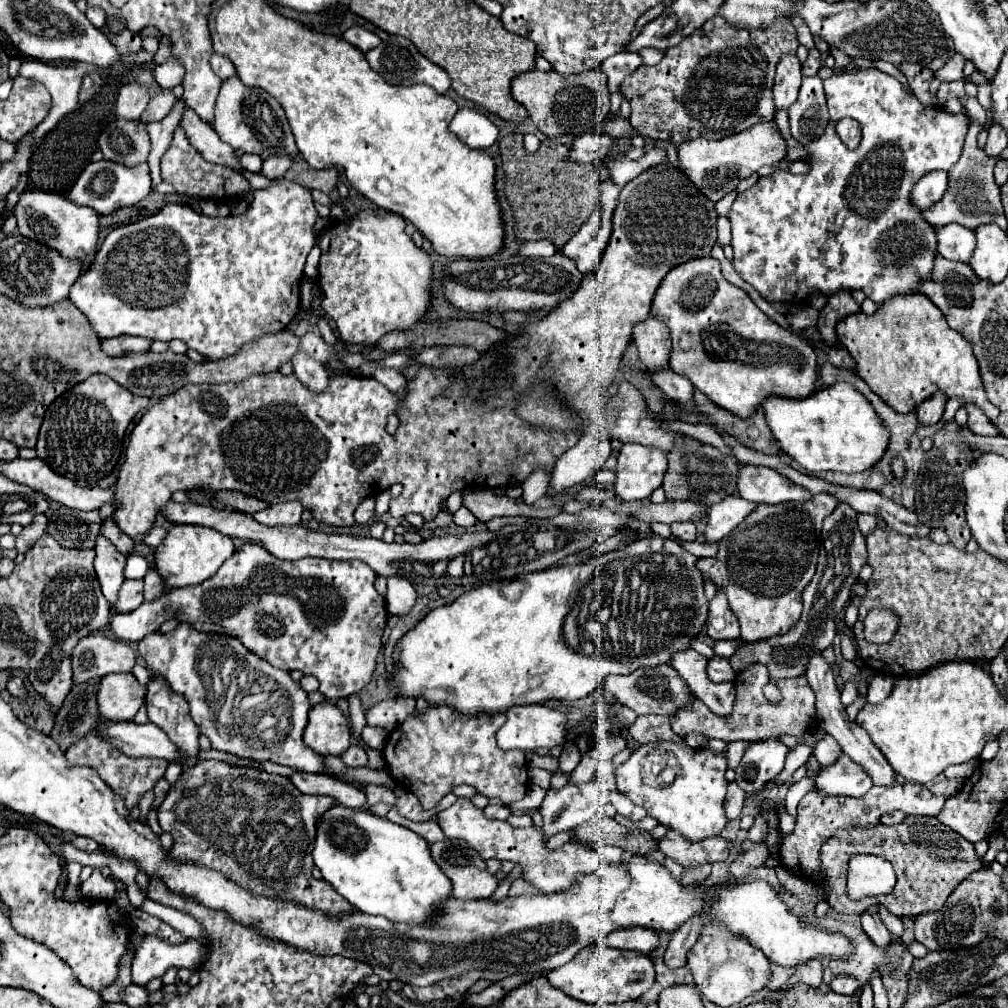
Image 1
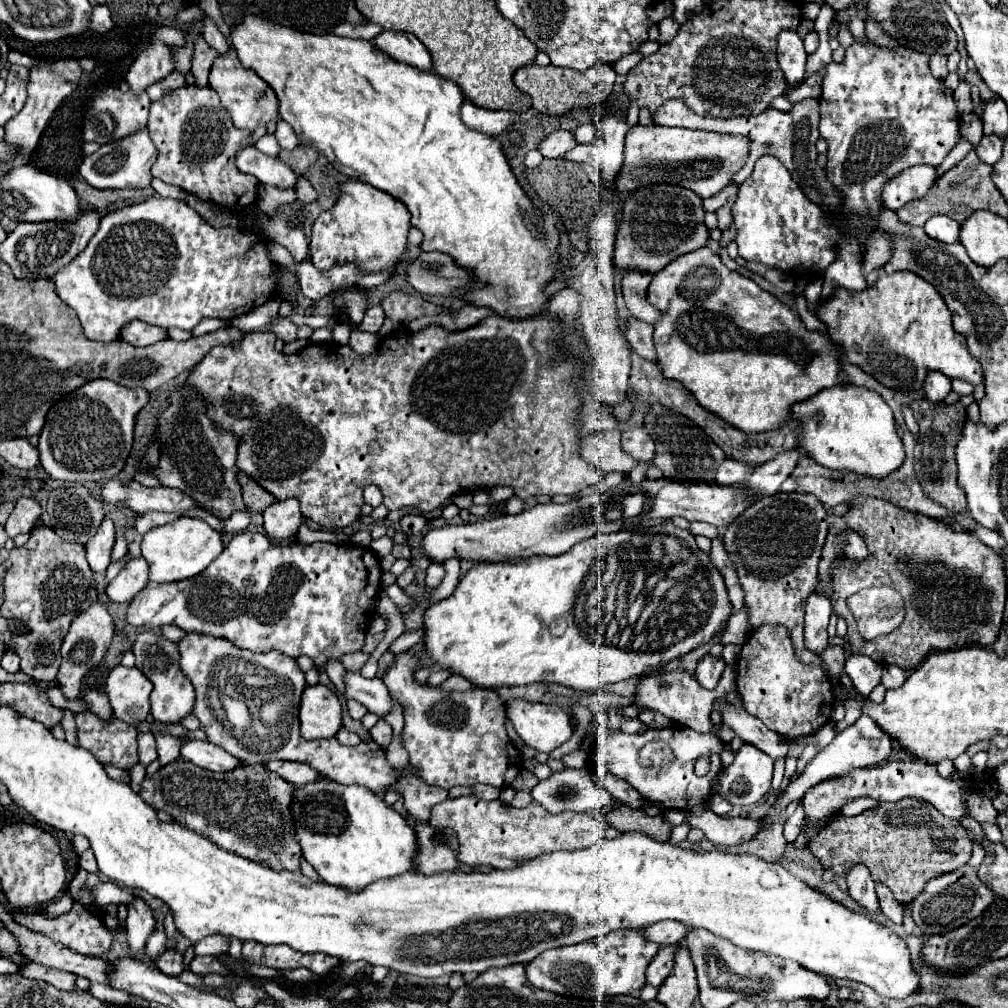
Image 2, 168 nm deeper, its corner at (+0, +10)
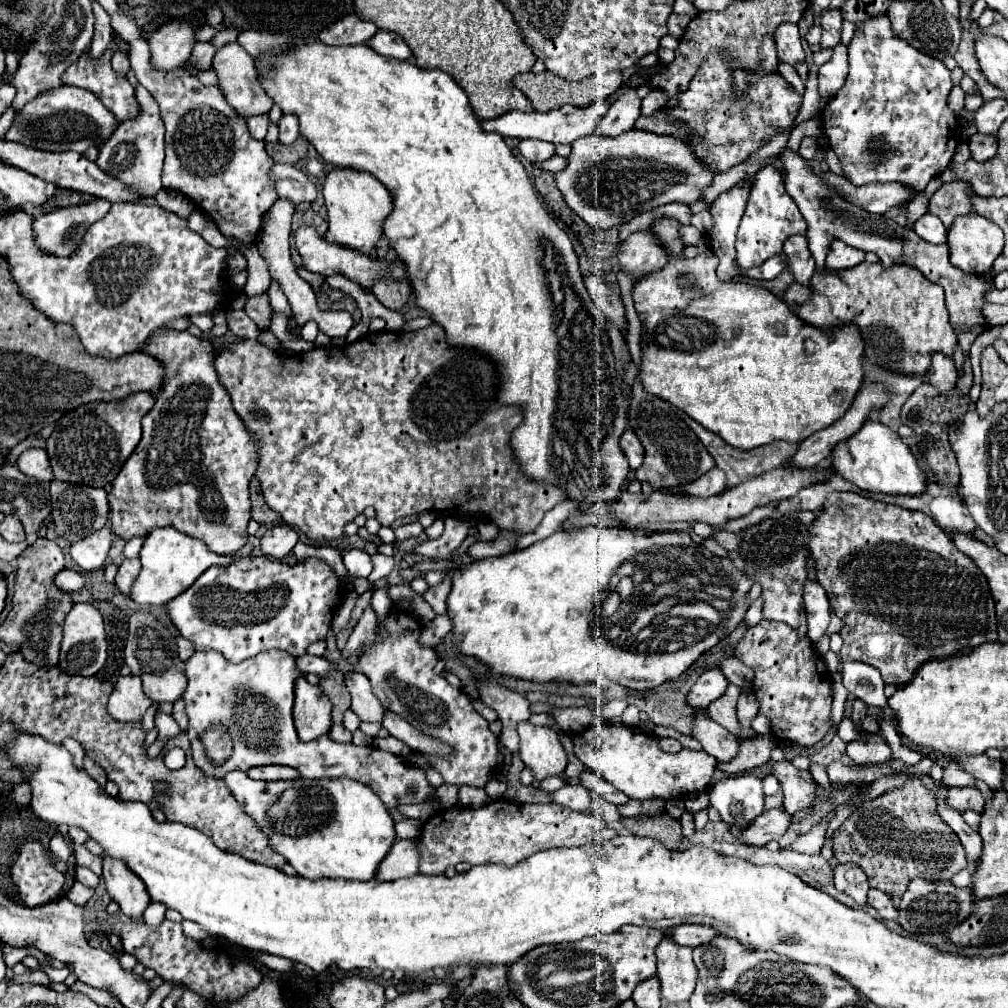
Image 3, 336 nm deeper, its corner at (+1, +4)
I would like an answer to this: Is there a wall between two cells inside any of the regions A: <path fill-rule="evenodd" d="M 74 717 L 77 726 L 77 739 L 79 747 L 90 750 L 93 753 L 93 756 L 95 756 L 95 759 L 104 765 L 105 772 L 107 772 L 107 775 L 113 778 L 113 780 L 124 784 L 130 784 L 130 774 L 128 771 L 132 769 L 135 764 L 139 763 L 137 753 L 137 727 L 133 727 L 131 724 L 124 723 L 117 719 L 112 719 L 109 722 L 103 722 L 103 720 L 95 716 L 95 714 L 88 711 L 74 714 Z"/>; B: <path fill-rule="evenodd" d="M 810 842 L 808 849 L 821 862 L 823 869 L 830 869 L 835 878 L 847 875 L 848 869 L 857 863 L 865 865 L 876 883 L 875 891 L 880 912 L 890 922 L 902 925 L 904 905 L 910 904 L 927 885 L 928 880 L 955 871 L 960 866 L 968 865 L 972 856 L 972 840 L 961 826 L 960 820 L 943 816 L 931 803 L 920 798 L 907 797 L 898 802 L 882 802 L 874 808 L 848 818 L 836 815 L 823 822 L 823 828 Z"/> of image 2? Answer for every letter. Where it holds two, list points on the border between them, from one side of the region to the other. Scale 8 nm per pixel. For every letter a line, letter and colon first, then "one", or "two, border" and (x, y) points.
A: two, border (103, 764), (112, 763), (127, 772)
B: two, border (876, 883), (882, 883), (903, 905)

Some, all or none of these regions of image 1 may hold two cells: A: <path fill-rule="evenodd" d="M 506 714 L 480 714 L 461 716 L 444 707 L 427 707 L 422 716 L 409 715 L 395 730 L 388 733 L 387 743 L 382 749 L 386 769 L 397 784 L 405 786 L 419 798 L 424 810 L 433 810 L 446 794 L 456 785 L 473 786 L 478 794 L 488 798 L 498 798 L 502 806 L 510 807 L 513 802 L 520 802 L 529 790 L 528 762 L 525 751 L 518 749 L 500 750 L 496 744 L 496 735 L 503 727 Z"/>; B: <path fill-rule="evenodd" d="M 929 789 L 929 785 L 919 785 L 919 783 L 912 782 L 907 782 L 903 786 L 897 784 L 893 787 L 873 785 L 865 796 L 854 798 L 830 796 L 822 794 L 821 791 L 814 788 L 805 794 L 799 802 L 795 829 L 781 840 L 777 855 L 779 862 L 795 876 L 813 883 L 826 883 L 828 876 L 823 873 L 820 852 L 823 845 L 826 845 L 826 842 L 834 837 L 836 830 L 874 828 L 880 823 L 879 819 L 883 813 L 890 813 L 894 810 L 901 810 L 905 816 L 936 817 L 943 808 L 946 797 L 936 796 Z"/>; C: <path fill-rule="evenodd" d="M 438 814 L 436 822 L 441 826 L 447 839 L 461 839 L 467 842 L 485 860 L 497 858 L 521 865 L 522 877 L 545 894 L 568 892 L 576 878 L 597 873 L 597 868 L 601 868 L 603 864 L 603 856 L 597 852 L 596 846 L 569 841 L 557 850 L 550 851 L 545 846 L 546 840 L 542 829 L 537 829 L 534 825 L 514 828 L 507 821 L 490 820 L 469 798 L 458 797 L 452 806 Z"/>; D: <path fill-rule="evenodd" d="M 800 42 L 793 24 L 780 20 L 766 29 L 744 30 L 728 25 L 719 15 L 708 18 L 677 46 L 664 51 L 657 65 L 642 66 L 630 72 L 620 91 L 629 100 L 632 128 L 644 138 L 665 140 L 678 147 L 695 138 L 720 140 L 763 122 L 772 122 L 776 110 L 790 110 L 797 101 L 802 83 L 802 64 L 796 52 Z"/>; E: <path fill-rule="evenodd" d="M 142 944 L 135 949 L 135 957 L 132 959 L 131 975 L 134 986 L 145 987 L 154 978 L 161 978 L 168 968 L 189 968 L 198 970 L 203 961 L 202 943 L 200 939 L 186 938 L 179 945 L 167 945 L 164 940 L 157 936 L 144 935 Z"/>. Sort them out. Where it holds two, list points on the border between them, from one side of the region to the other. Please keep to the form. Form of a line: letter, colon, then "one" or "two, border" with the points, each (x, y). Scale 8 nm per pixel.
A: one
B: one
C: one
D: two, border (795, 55), (786, 53), (776, 65), (771, 87), (771, 100), (776, 109)
E: one

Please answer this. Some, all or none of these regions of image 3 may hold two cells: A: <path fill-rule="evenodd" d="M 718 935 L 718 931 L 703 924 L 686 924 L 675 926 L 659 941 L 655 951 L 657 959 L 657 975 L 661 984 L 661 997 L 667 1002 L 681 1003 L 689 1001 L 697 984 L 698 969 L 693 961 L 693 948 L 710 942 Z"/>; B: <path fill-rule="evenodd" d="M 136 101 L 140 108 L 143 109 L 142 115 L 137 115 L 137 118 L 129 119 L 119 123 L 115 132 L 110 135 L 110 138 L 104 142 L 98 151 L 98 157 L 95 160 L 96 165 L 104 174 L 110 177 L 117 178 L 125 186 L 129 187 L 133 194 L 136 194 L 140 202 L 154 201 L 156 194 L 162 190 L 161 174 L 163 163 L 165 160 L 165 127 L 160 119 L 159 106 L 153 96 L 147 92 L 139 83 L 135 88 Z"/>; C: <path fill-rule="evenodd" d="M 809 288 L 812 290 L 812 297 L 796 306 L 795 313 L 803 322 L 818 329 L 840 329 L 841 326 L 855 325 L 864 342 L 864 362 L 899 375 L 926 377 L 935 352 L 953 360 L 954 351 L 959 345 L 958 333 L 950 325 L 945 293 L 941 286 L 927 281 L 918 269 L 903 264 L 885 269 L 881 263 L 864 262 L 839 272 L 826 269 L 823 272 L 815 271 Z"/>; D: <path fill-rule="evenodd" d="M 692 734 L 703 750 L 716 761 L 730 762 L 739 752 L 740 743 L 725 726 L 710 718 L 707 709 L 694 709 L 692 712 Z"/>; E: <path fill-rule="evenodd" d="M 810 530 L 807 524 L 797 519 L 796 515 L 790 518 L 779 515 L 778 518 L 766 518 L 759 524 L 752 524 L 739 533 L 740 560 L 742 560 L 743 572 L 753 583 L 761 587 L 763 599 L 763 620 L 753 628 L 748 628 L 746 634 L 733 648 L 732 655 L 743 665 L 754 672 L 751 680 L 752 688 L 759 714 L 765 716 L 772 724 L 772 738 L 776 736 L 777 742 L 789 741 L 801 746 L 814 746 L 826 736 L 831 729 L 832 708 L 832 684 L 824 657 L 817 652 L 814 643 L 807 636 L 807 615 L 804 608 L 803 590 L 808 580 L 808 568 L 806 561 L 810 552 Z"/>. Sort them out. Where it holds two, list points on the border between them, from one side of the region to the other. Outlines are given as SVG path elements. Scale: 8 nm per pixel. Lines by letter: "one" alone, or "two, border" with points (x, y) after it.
A: two, border (668, 934), (676, 944), (692, 948)
B: one
C: one
D: one
E: two, border (763, 619), (785, 622), (798, 634), (806, 635)

